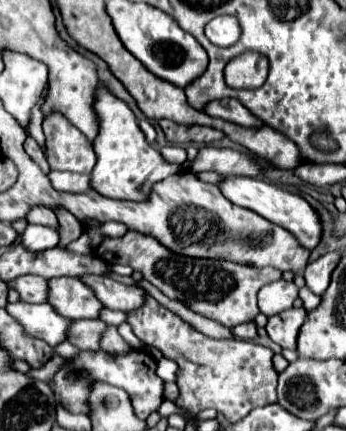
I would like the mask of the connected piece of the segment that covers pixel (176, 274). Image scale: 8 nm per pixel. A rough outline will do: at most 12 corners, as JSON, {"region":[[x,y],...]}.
{"region":[[134,230],[104,238],[168,298],[228,328],[260,312],[270,266],[178,256]]}

